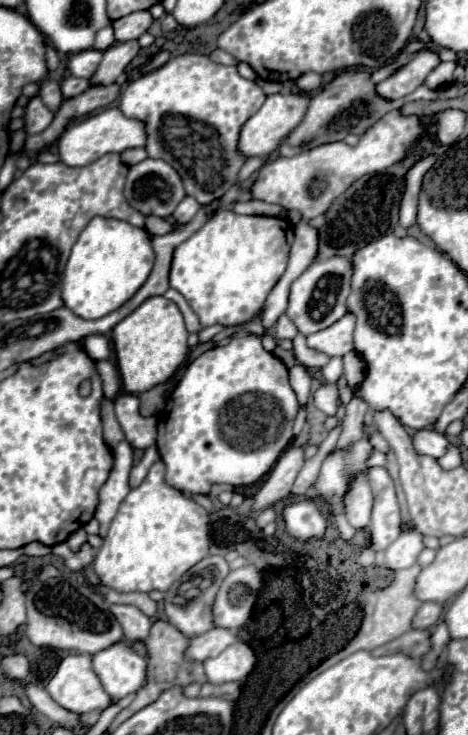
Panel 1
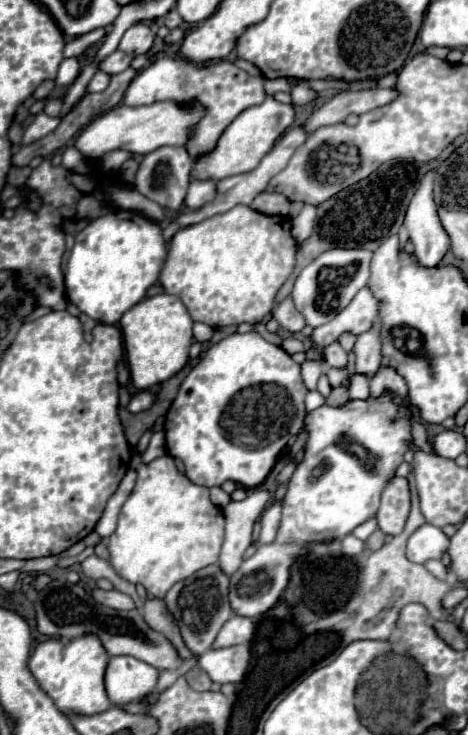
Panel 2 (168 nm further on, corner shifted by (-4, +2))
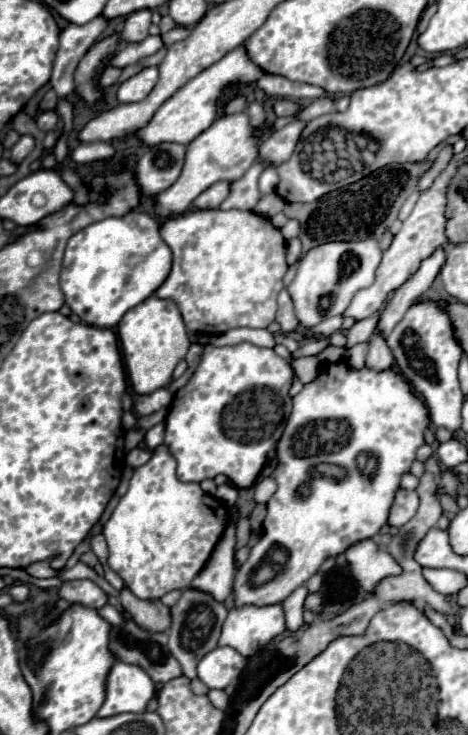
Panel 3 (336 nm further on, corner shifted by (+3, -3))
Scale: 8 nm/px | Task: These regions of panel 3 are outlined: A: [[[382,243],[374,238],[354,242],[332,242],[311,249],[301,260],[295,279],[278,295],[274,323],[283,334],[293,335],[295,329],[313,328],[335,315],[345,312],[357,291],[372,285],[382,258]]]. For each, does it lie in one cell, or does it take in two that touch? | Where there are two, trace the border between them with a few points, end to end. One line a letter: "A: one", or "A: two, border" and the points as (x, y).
A: two, border (286, 288), (285, 290), (292, 301), (294, 314), (300, 326)

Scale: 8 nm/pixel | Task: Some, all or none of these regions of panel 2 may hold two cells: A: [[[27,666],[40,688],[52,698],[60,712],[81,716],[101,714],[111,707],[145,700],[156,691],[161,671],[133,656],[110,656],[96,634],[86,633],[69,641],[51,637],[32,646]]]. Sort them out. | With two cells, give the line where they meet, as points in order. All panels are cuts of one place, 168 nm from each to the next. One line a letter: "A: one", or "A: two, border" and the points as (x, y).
A: two, border (111, 657), (107, 661), (104, 671), (104, 688), (108, 701), (113, 706)

